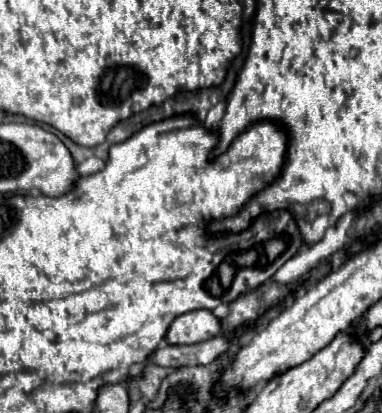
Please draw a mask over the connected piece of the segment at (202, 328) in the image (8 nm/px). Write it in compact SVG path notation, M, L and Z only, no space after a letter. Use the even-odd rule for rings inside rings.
M196 310L178 316L170 324L164 340L168 344L198 344L214 338L216 334L220 334L220 330L220 320L212 316L210 310Z

